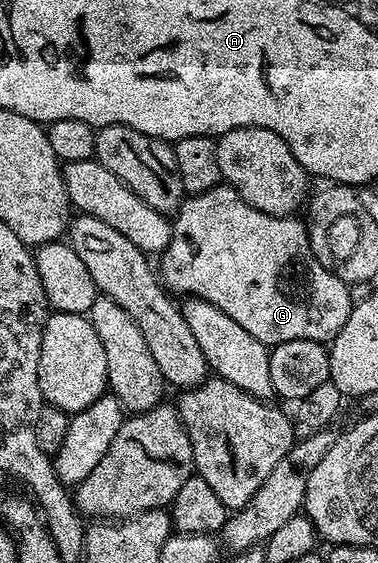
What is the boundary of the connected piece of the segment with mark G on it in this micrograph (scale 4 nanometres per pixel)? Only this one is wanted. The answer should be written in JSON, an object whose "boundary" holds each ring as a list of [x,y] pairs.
{"boundary":[[[219,185],[202,195],[183,198],[172,219],[170,244],[161,252],[160,278],[167,290],[175,296],[203,299],[216,309],[228,313],[256,341],[275,347],[284,341],[316,341],[326,345],[344,329],[352,306],[351,288],[340,277],[333,275],[312,253],[305,222],[288,215],[269,215],[252,209],[236,189]]]}

